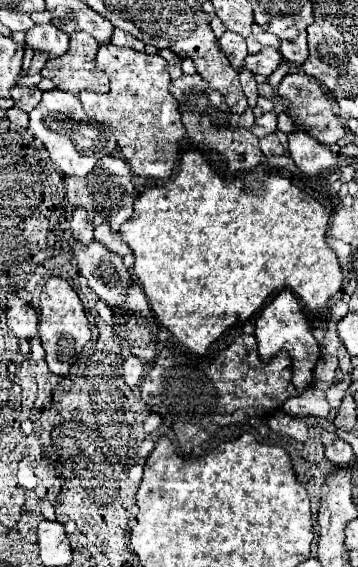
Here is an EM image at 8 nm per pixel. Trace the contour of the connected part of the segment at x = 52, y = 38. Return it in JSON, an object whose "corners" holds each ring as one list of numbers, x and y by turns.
{"corners":[[52,22,34,26,26,32,26,44,28,46,40,46,36,48,36,54,32,58,31,66,26,74,35,74,40,72,46,64,48,58,60,56,68,50,68,34,54,26]]}

